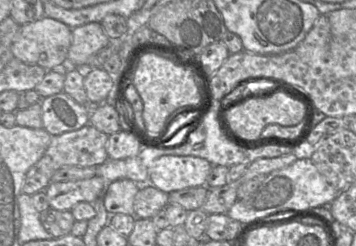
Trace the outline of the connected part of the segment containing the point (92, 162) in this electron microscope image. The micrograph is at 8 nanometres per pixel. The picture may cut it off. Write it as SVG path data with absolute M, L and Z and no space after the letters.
M91 124L73 132L53 136L43 157L28 171L23 183L22 193L33 196L45 191L52 182L52 176L56 171L64 167L98 167L109 158L107 154L107 142L109 136L100 132Z

